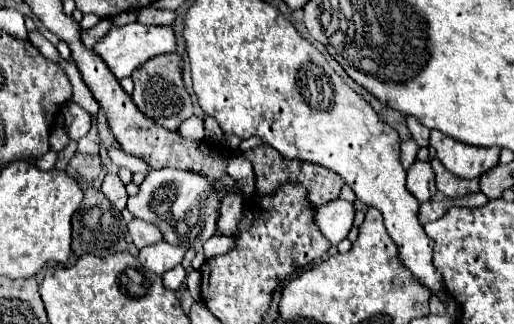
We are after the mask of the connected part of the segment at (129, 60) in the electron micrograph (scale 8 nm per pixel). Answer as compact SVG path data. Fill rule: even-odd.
M134 21L122 27L112 27L112 31L100 43L96 43L94 51L104 59L104 63L110 67L116 79L122 79L122 77L130 77L134 69L138 69L144 61L152 57L176 53L176 47L178 47L178 39L170 25L150 25L148 27L148 25Z

